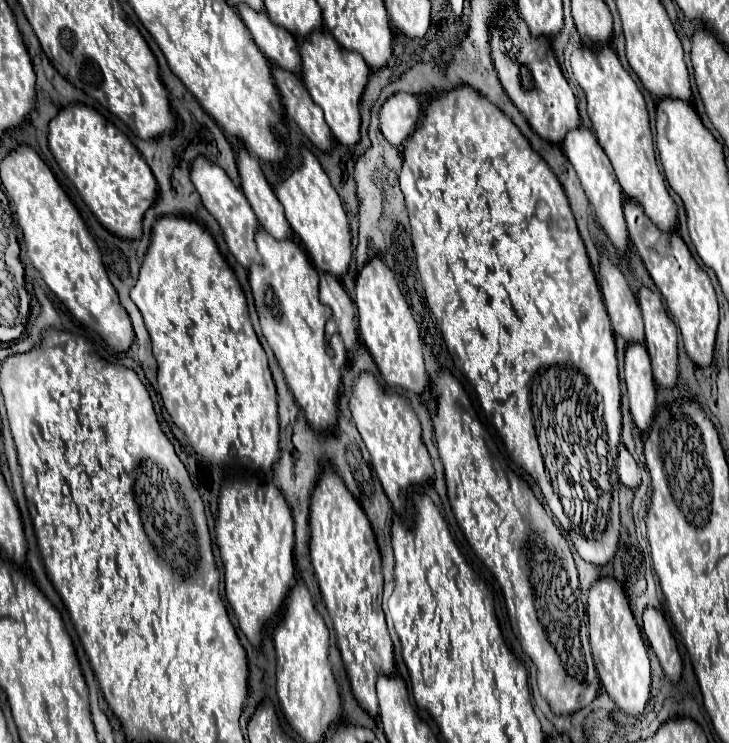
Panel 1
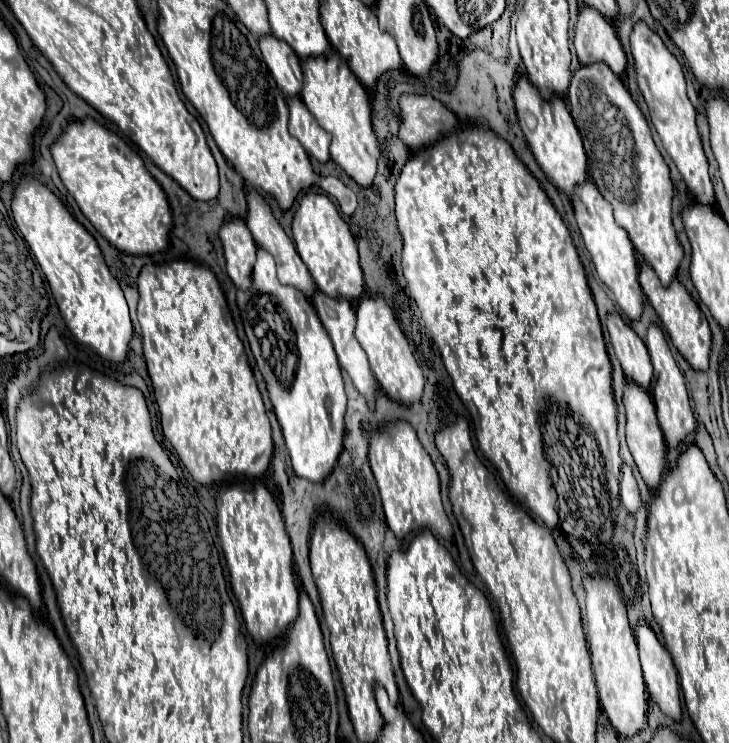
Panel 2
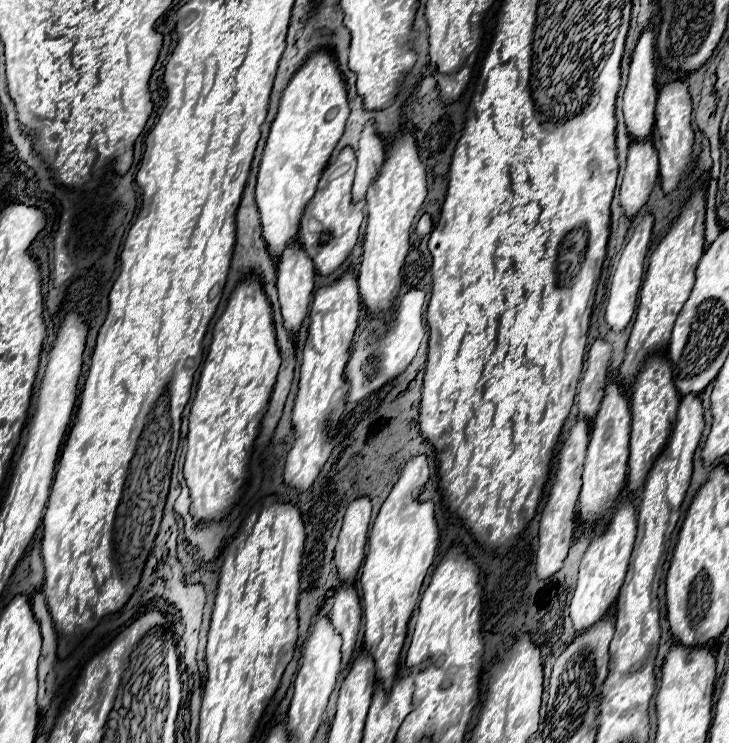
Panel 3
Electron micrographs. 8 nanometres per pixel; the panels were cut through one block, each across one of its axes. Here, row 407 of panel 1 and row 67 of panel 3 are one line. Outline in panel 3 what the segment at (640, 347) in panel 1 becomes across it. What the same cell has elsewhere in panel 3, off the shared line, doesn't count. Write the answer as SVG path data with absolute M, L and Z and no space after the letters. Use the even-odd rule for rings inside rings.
M648 24L640 38L638 44L634 48L632 54L632 62L630 62L630 74L628 74L628 84L624 90L624 120L628 126L630 136L634 136L634 140L646 140L652 132L654 126L654 106L656 106L656 96L658 96L658 88L656 88L656 66L654 66L654 26Z

